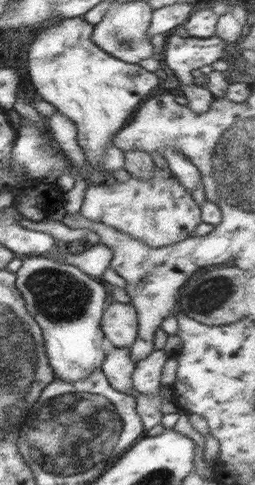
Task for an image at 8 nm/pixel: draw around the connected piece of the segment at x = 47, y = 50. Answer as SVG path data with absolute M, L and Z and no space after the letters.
M82 17L63 18L49 25L49 28L36 29L26 54L29 74L39 96L53 104L56 112L75 122L77 142L85 152L85 160L91 164L91 168L103 171L103 156L107 154L107 148L113 145L115 134L132 120L141 100L145 100L159 86L159 78L141 65L129 64L107 54L91 40L93 29L94 26Z

